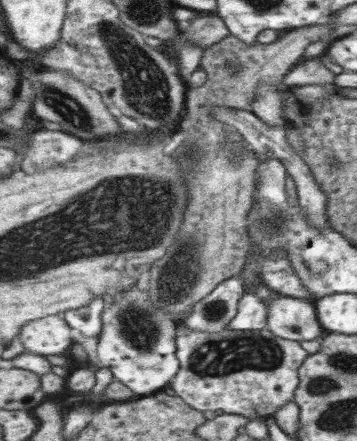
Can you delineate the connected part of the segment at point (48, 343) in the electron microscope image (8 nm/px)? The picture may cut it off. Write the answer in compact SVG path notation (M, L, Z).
M63 316L41 318L29 322L21 334L23 344L41 356L65 356L74 347L73 328Z

